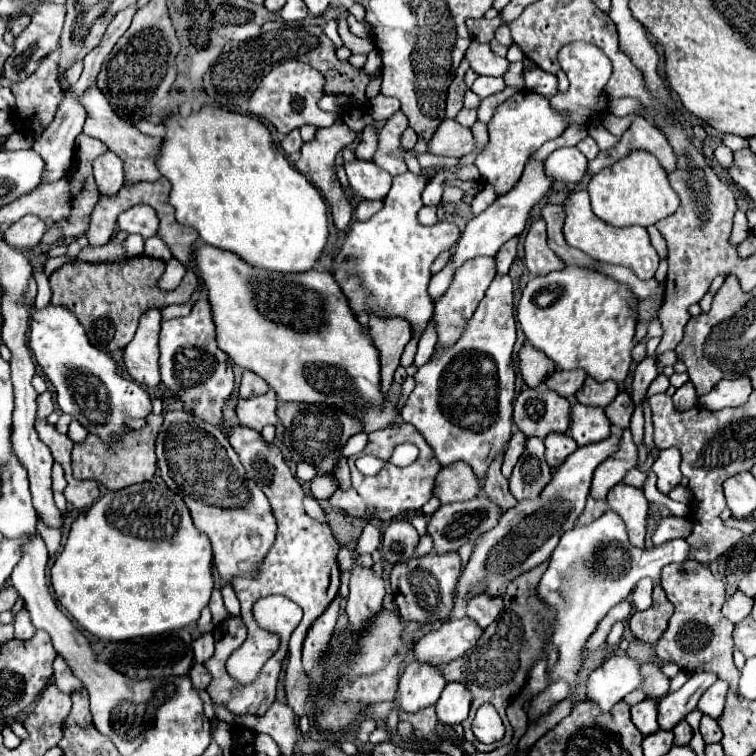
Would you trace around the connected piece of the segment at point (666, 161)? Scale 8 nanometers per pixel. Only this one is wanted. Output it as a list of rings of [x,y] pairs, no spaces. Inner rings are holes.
[[[638,116],[614,148],[610,148],[606,152],[600,152],[594,160],[588,162],[588,172],[586,174],[594,176],[602,168],[612,166],[614,162],[622,160],[626,154],[630,154],[634,150],[644,150],[644,152],[654,154],[668,174],[676,170],[676,154],[670,148],[666,136],[662,132],[658,132],[658,128],[654,128],[652,122]]]

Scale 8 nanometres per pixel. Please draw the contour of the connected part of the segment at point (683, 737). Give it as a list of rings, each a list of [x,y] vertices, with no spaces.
[[[682,720],[672,732],[674,732],[674,744],[676,746],[688,746],[690,744],[690,740],[692,740],[692,728],[690,728],[688,722]]]

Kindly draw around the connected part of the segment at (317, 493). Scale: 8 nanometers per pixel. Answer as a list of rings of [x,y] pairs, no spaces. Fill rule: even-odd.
[[[314,476],[314,480],[310,480],[310,490],[312,490],[312,496],[316,500],[326,500],[328,496],[334,494],[334,490],[338,488],[338,482],[334,476]]]

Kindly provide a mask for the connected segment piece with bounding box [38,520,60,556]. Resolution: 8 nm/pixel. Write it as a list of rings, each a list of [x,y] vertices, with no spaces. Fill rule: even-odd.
[[[40,520],[38,522],[38,534],[44,538],[44,542],[48,546],[48,556],[54,556],[60,548],[60,530],[46,528],[46,524],[42,524],[42,520]]]

